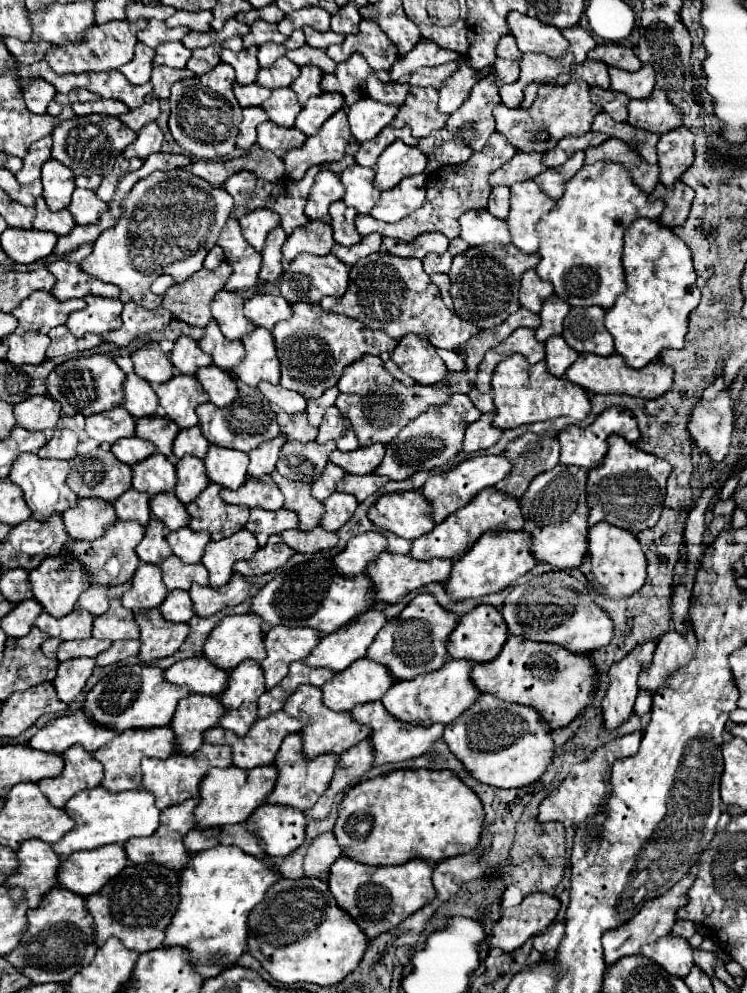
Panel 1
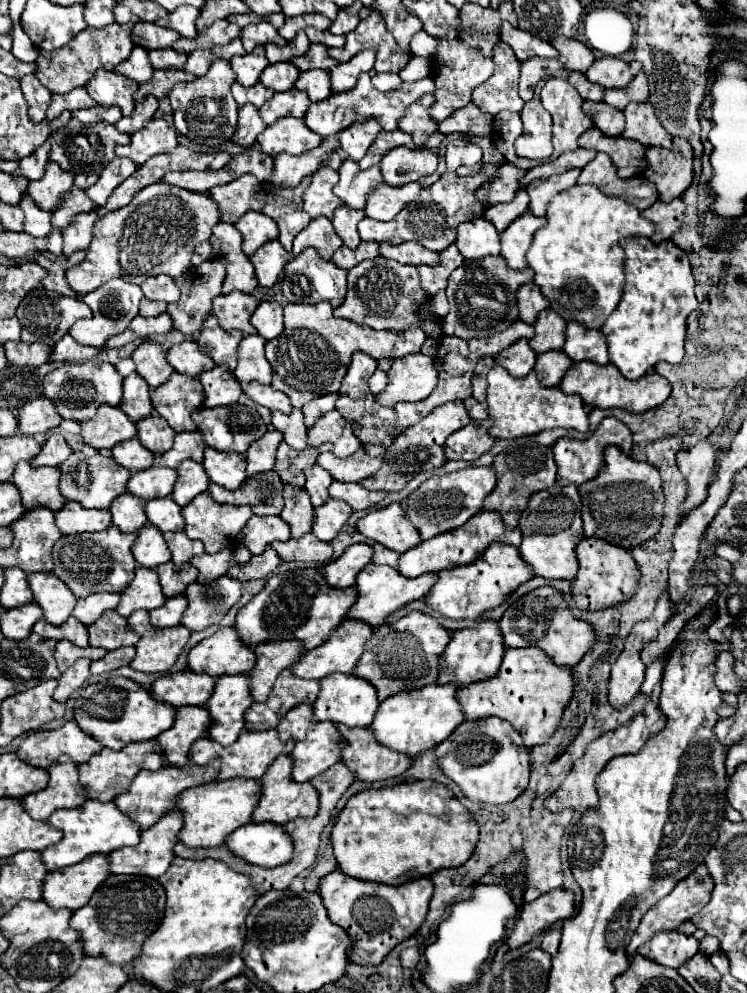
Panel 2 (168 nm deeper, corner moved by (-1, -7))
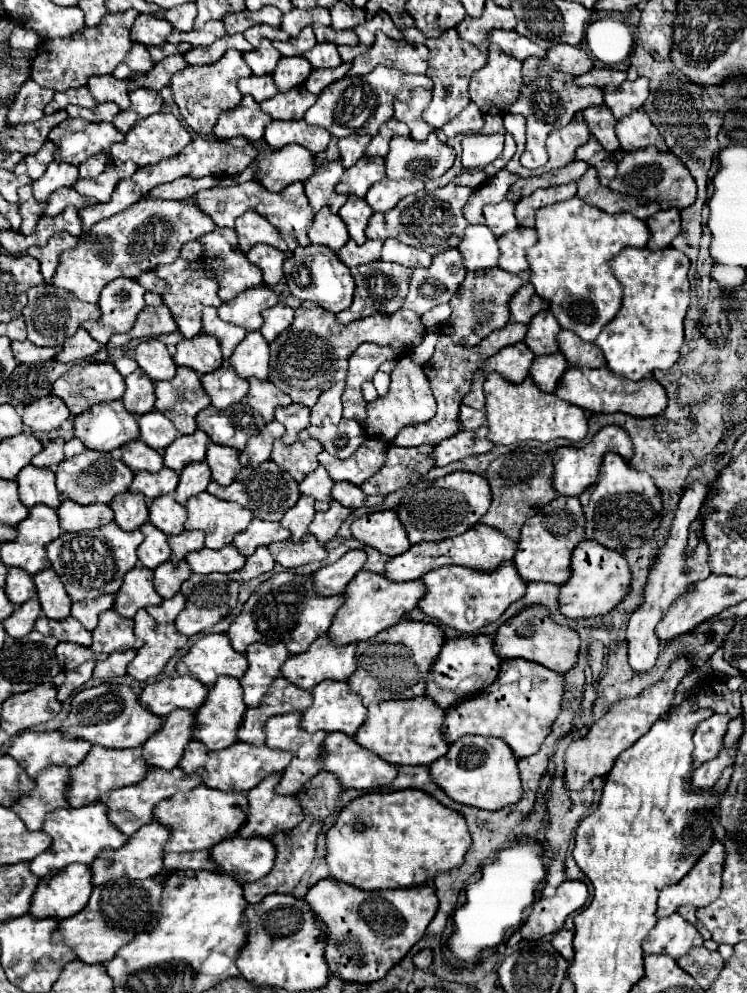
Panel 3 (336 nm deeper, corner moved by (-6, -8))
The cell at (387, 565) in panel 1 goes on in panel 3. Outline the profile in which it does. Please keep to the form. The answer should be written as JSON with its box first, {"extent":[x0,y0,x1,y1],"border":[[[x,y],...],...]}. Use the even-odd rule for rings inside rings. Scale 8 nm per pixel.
{"extent":[327,571,425,643],"border":[[[359,571],[355,579],[347,585],[343,593],[345,603],[337,611],[327,635],[333,639],[333,643],[359,643],[359,641],[371,639],[383,629],[397,625],[405,613],[417,607],[423,595],[425,595],[423,581],[393,583],[383,575],[377,575],[371,571]]]}

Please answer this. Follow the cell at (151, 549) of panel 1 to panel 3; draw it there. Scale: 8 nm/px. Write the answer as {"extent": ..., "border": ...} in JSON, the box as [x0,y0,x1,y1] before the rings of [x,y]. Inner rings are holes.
{"extent":[137,521,171,569],"border":[[[149,521],[141,525],[141,533],[145,535],[145,541],[137,549],[139,561],[147,569],[155,569],[157,565],[169,561],[171,549],[167,545],[167,535],[163,531],[159,531],[157,527],[153,527]]]}

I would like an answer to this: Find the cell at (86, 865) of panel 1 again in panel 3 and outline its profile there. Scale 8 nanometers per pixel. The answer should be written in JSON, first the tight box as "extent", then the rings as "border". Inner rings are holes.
{"extent":[29,863,91,919],"border":[[[73,863],[39,881],[31,899],[29,915],[33,919],[67,919],[87,905],[91,891],[91,869]]]}

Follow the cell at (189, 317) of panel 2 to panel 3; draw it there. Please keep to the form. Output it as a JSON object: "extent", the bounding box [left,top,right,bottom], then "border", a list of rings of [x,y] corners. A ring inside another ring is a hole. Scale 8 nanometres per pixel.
{"extent":[153,257,221,339],"border":[[[181,257],[169,265],[161,265],[161,267],[153,269],[153,273],[169,285],[169,291],[161,293],[161,299],[163,299],[163,305],[167,305],[171,309],[173,319],[177,321],[177,327],[183,333],[183,337],[189,339],[189,337],[199,335],[201,333],[201,311],[203,311],[203,307],[207,307],[207,305],[219,307],[221,305],[221,299],[217,295],[215,273],[201,269],[201,267],[197,267],[197,263],[189,263]]]}

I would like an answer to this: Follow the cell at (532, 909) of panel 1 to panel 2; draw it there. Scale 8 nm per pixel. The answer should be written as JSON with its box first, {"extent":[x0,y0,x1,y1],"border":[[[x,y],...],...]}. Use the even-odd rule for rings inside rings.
{"extent":[506,890,574,950],"border":[[[552,890],[522,906],[506,946],[516,950],[528,944],[536,934],[546,932],[556,920],[570,918],[574,912],[574,894],[568,890]]]}

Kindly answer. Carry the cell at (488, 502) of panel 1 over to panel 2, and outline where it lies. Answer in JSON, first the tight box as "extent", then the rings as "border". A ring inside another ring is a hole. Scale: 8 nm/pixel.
{"extent":[398,510,520,578],"border":[[[482,510],[480,514],[476,514],[476,518],[470,518],[464,526],[460,526],[460,530],[450,530],[448,534],[438,534],[436,538],[420,542],[412,550],[404,552],[400,556],[398,570],[400,570],[400,574],[404,574],[408,578],[416,578],[416,576],[426,574],[426,572],[440,572],[440,570],[448,570],[448,568],[464,566],[464,564],[474,562],[492,542],[520,546],[520,530],[518,528],[504,530],[504,522],[500,522],[500,514],[492,514],[488,510]]]}

